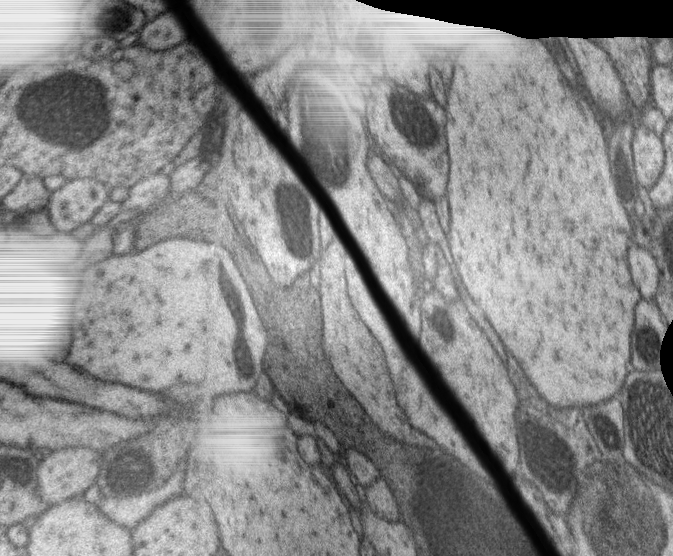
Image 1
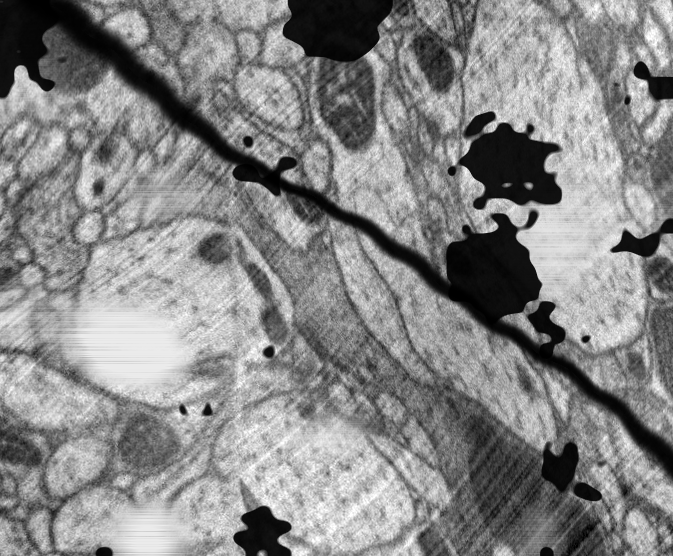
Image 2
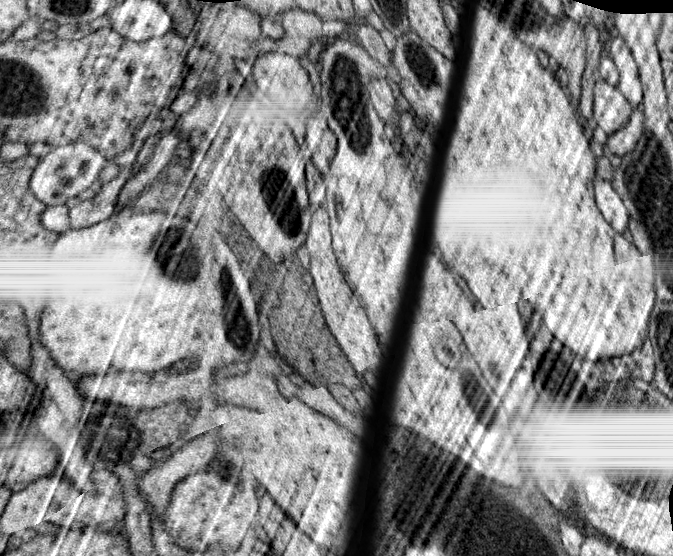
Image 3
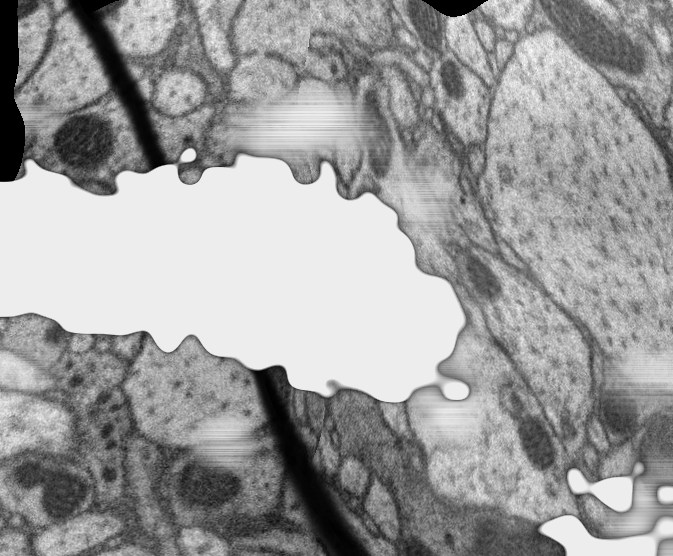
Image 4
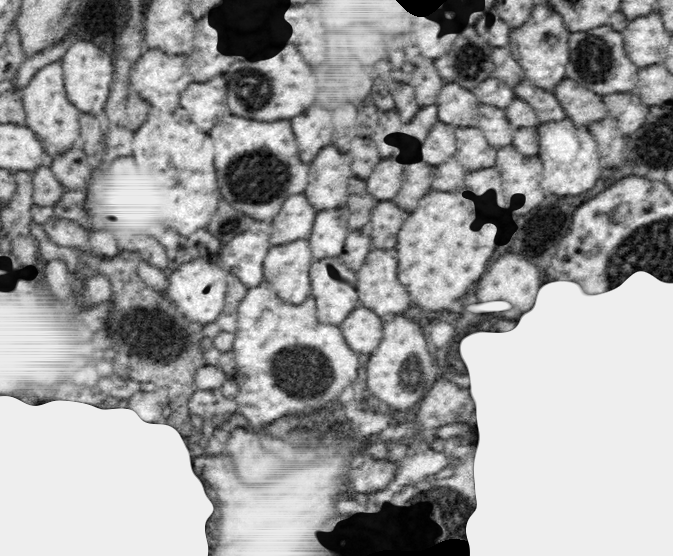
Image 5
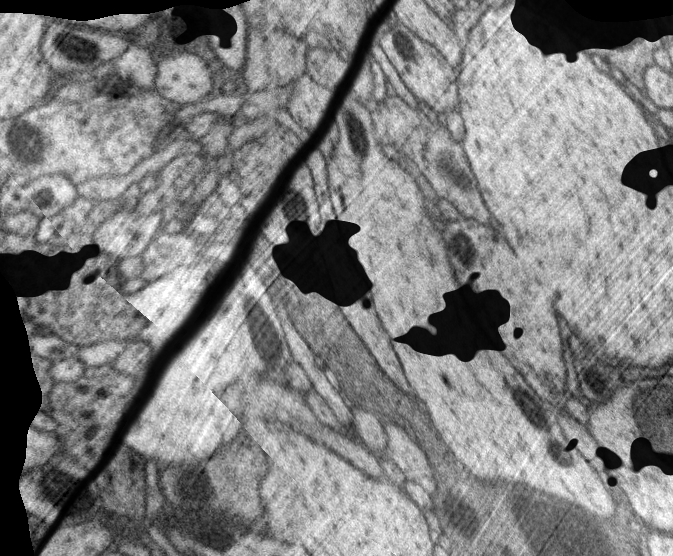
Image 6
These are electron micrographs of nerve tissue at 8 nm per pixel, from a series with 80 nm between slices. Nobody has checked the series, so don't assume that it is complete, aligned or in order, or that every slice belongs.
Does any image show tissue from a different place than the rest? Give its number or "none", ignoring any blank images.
5

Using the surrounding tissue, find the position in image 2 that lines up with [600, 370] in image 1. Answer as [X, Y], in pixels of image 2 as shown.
[624, 308]

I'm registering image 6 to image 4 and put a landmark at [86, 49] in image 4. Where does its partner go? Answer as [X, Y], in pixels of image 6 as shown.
[18, 52]

